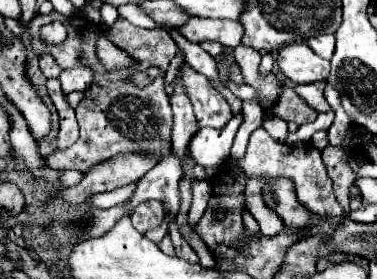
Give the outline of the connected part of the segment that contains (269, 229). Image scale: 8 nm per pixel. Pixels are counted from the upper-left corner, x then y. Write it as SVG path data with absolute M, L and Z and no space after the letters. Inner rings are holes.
M255 130L249 138L245 156L241 160L229 160L229 162L235 164L237 168L243 168L247 174L247 190L245 190L247 210L259 222L263 236L275 236L277 232L281 232L281 218L267 218L267 208L263 202L259 202L259 194L261 194L259 188L263 188L263 182L271 178L291 178L295 182L297 198L301 200L301 204L317 212L319 216L341 216L343 214L343 208L339 206L335 192L333 192L333 182L321 160L321 150L317 150L313 144L303 144L303 146L293 146L293 148L281 146L281 144L277 146L277 142L267 132Z

